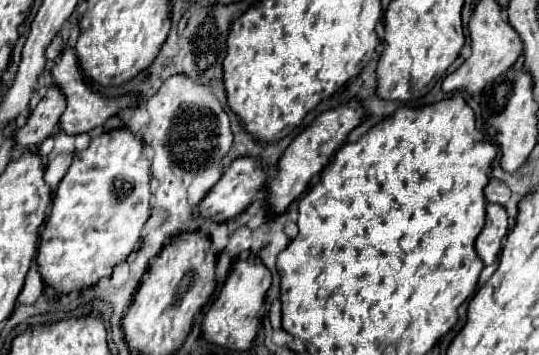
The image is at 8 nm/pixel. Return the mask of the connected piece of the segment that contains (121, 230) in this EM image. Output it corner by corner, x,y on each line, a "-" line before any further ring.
117,128
117,130
111,130
111,132
105,132
101,136
95,136
89,144
87,150
83,152
77,152
73,156
73,164
69,166
65,178
61,180
61,184
57,186
55,190
55,200
53,200
53,206
51,206
51,214
49,214
49,220
45,224
45,230
41,234
41,244
39,244
39,254
37,254
37,264
39,264
39,272
41,272
41,278
47,286
53,286
57,290
57,294
65,294
65,292
71,292
71,290
81,290
81,288
87,288
87,286
93,286
97,284
101,278
105,276
111,276
111,270
113,266
121,260
121,258
127,258
137,246
139,246
139,240
141,240
141,228
143,224
147,222
149,218
149,198
151,198
151,192
149,192
149,180
151,180
151,162
145,158
143,154
143,140
133,136
133,132
125,130
125,128

